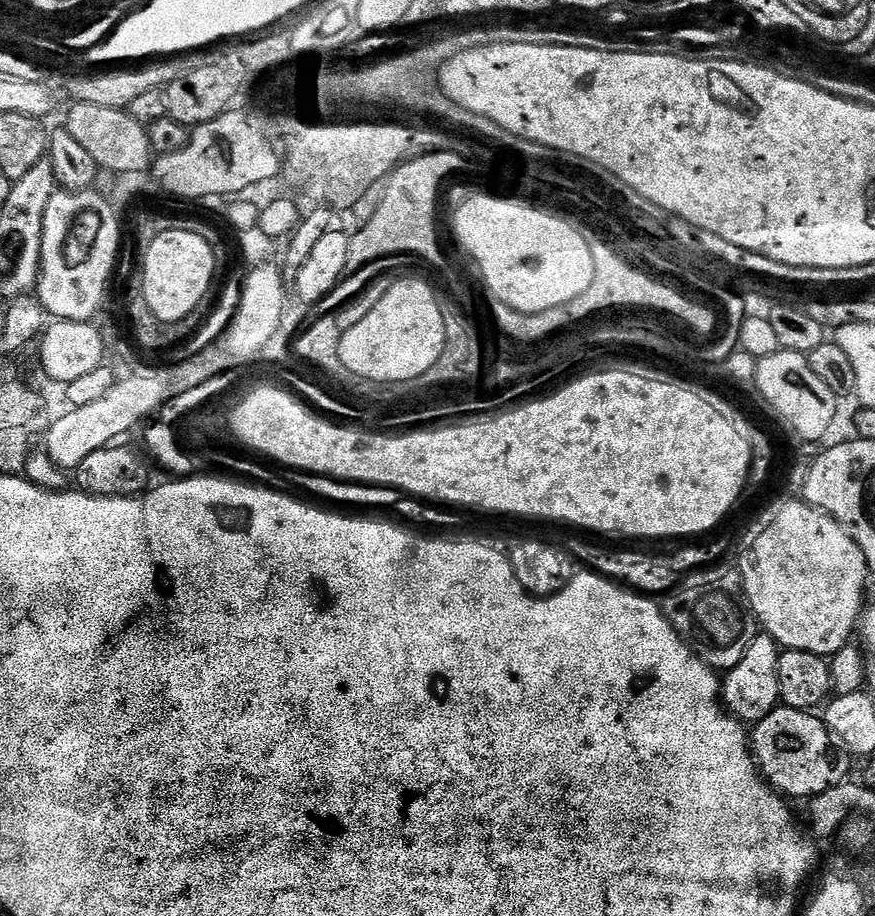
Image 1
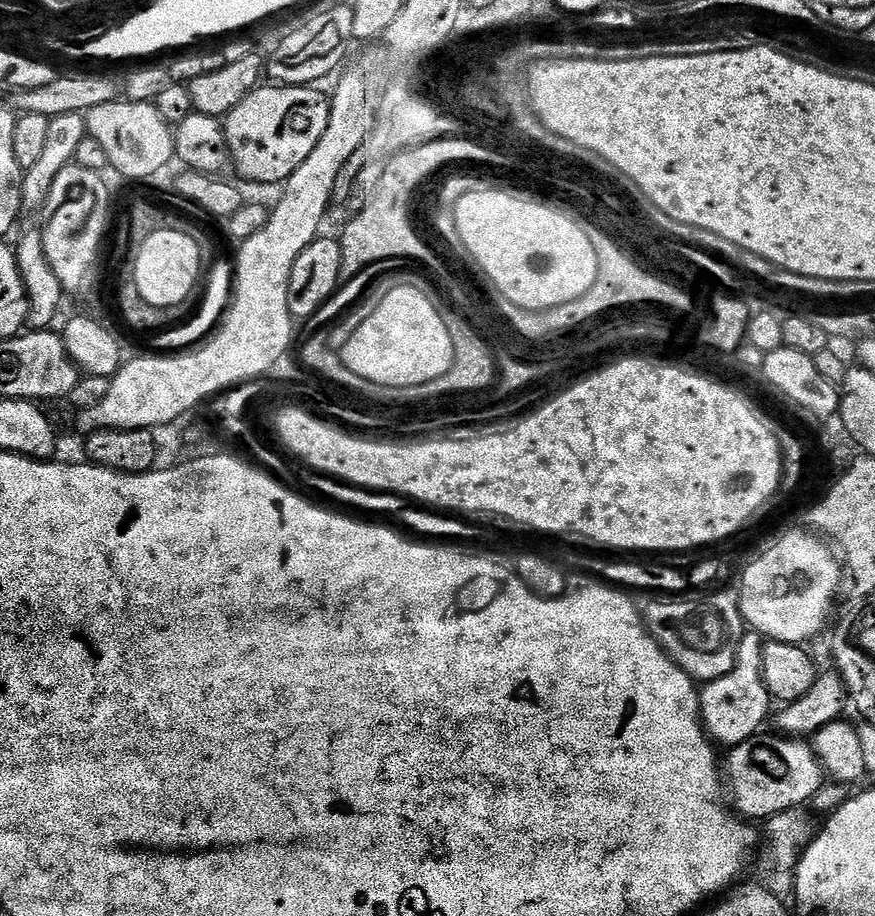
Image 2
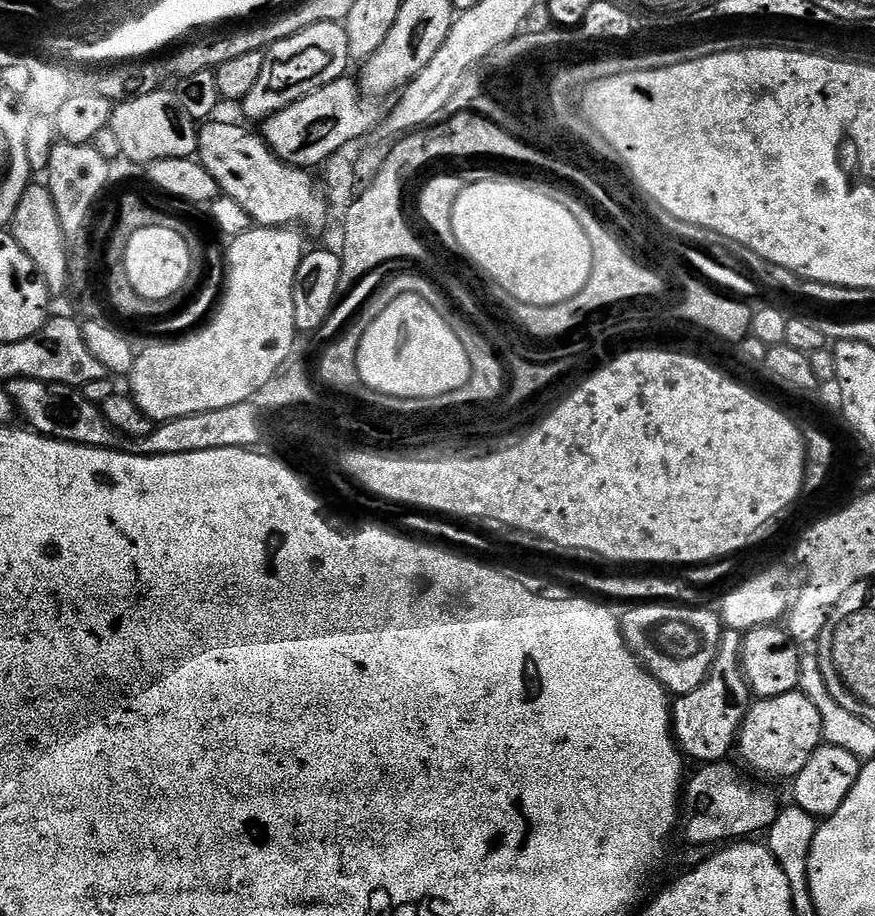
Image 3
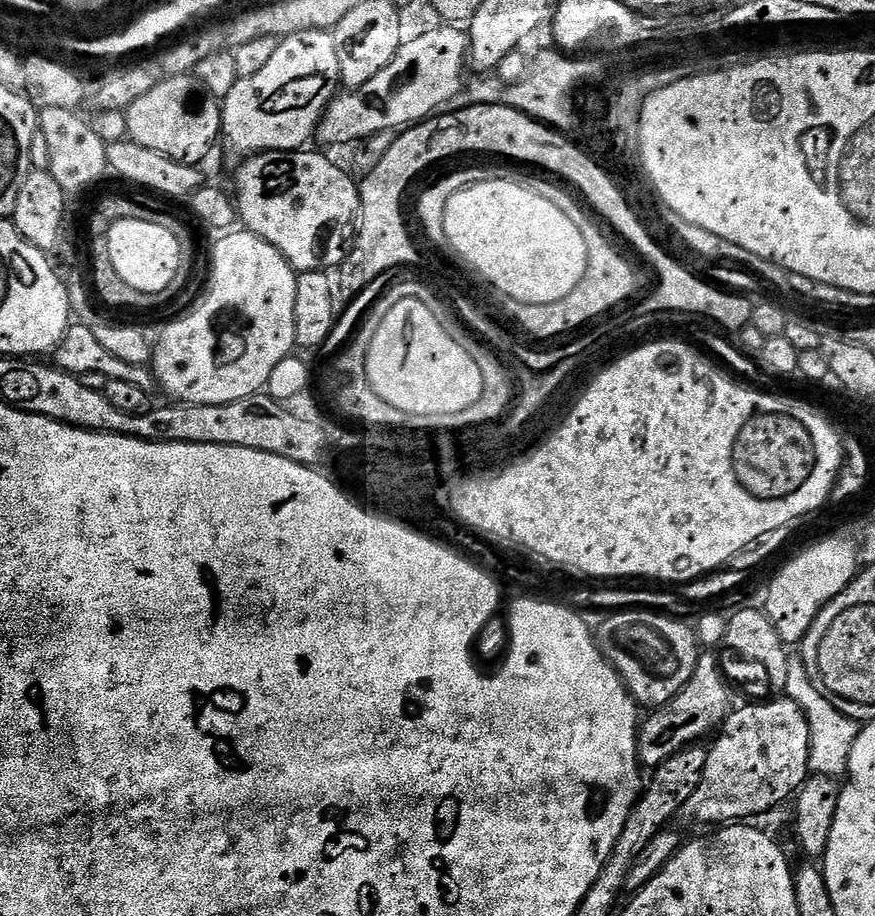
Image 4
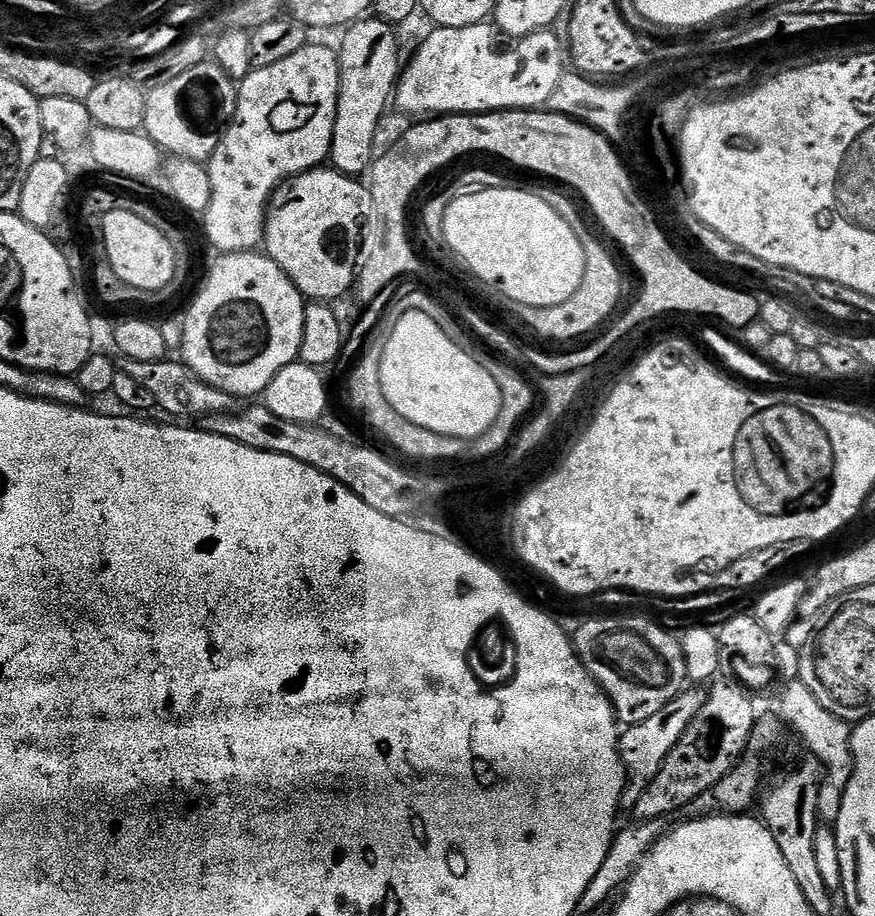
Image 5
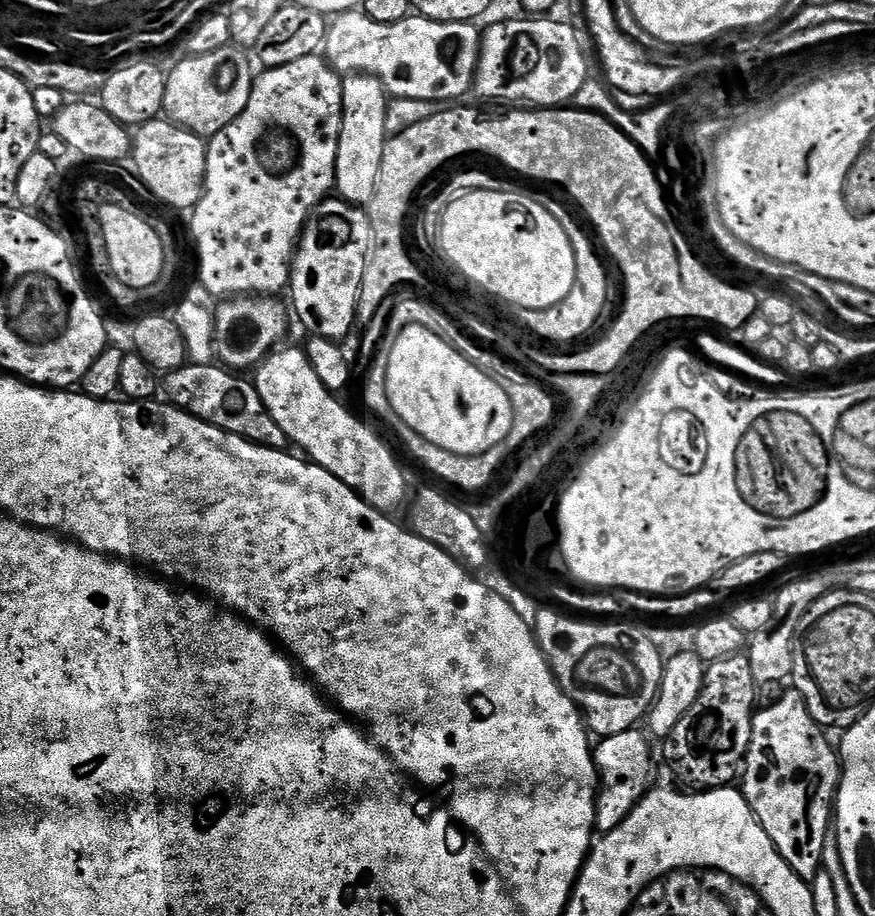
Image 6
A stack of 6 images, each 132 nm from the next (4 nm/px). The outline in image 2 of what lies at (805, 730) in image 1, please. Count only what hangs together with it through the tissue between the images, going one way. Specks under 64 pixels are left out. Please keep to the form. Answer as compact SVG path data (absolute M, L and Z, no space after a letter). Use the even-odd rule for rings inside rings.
M783 734L764 735L754 735L746 742L735 745L729 751L732 753L728 756L728 772L726 768L726 788L727 791L728 788L732 791L733 801L731 800L731 803L741 817L752 822L757 822L756 820L764 822L768 817L779 812L807 805L809 803L807 800L819 790L820 782L822 778L824 779L820 762L816 759L816 753L813 752L811 743Z

